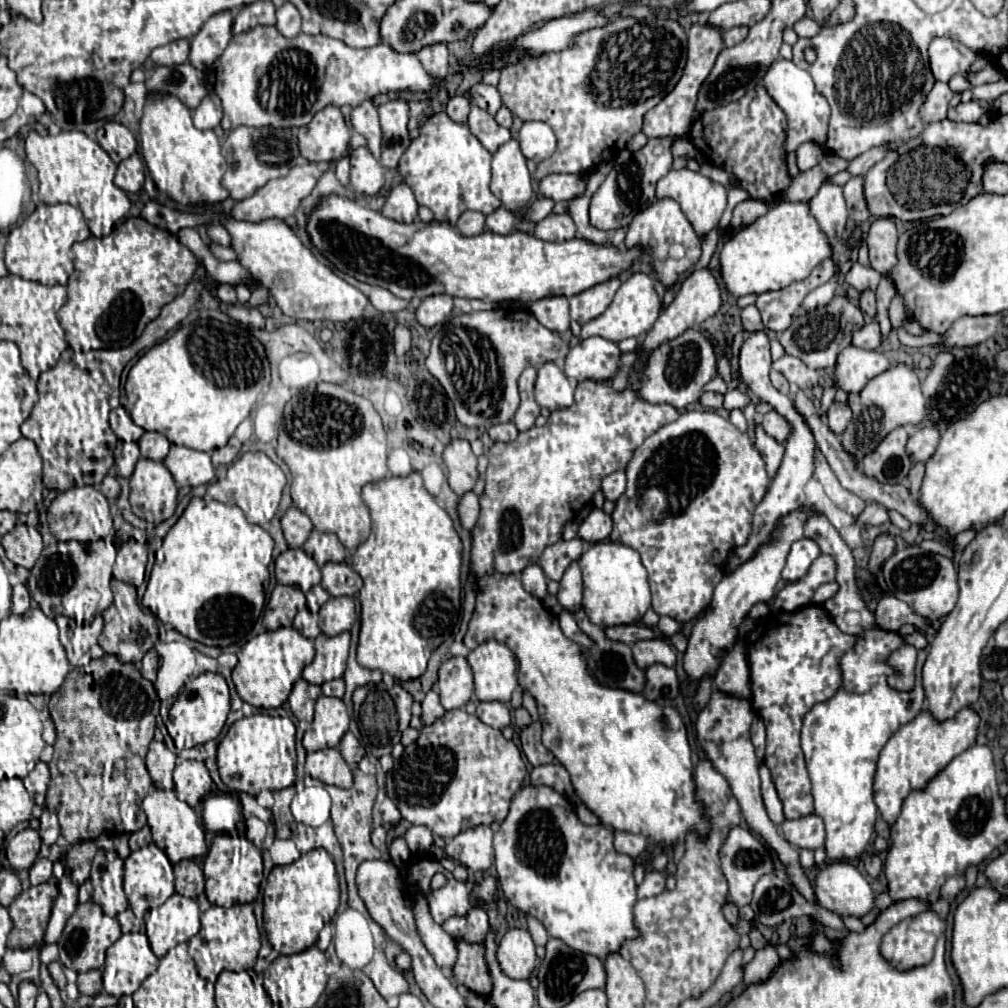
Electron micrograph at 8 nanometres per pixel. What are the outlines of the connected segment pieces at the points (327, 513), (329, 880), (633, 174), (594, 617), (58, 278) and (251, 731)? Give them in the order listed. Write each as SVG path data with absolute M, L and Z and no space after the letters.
M318 384L314 392L300 392L286 404L282 428L284 432L280 432L276 448L294 478L294 506L310 516L318 532L336 534L346 550L356 550L370 534L370 514L360 492L366 484L378 482L388 474L388 444L378 412L364 396L344 390L338 384Z
M314 848L292 864L274 866L264 888L264 930L272 948L280 954L310 948L318 940L318 932L324 924L336 914L338 900L338 874L334 880L334 860L324 848Z
M688 134L682 136L666 136L666 138L650 138L644 148L638 152L622 150L618 158L614 160L614 166L602 186L596 190L596 194L590 200L590 224L598 230L616 230L622 226L628 226L634 214L640 210L646 210L654 202L654 190L656 182L666 176L672 168L672 144L676 138L688 140Z
M596 542L578 560L584 578L584 612L592 624L602 628L618 624L638 624L644 612L650 608L648 572L640 560L640 554L624 544Z
M40 204L36 210L18 226L12 228L6 242L6 268L10 274L34 280L40 284L66 284L72 274L70 248L78 240L90 238L90 230L84 222L82 210L72 204Z
M252 714L248 718L236 720L226 736L218 744L218 770L222 782L236 792L246 792L250 796L260 794L260 790L284 790L296 782L294 774L294 734L296 726L290 718Z

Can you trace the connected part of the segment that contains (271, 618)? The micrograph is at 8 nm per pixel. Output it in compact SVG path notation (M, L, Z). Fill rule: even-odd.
M276 586L264 609L264 626L268 630L292 626L298 608L306 607L306 597L300 588Z

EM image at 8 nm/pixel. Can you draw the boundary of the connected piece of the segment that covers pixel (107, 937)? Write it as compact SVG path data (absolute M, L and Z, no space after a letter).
M88 900L86 904L78 904L74 916L66 922L66 928L62 932L62 938L58 942L60 950L60 962L66 968L72 968L76 972L88 972L92 968L102 968L104 966L104 954L106 950L122 936L120 924L116 918L110 918L102 912L98 904Z

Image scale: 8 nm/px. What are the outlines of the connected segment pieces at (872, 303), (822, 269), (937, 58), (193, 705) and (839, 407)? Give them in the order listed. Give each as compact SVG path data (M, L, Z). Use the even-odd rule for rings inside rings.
M864 290L864 292L862 292L860 310L862 310L868 318L874 318L874 316L876 316L876 298L874 298L874 292L870 292L870 290Z
M826 258L806 280L794 282L776 292L760 294L756 298L756 308L762 314L764 326L774 332L784 332L790 326L792 318L798 314L806 294L818 288L820 284L826 284L826 280L830 280L832 274L834 274L834 260Z
M934 38L928 48L930 68L936 80L948 82L954 74L964 74L982 54L962 46L952 38Z
M206 672L190 680L186 688L182 688L176 702L170 708L169 720L165 725L177 749L190 749L218 738L218 734L226 724L228 712L230 712L230 692L226 680L216 672Z
M834 402L830 408L828 408L828 426L834 434L842 434L848 426L848 422L852 420L852 412L850 412L850 406L848 404L838 404Z

